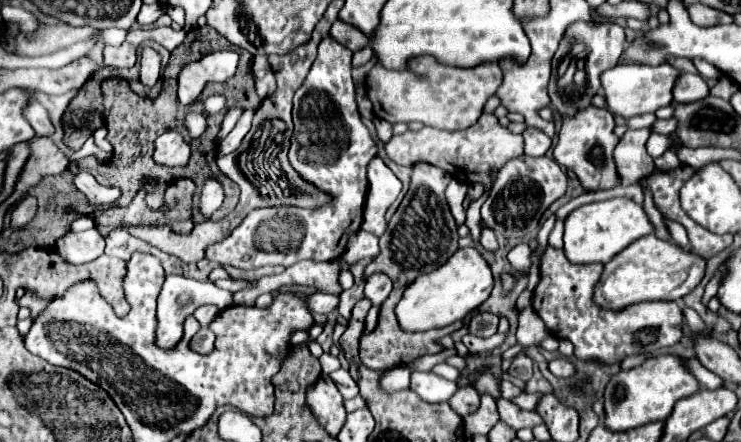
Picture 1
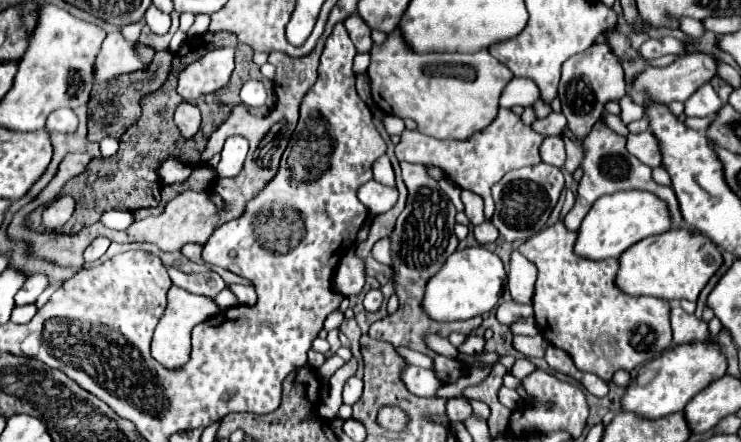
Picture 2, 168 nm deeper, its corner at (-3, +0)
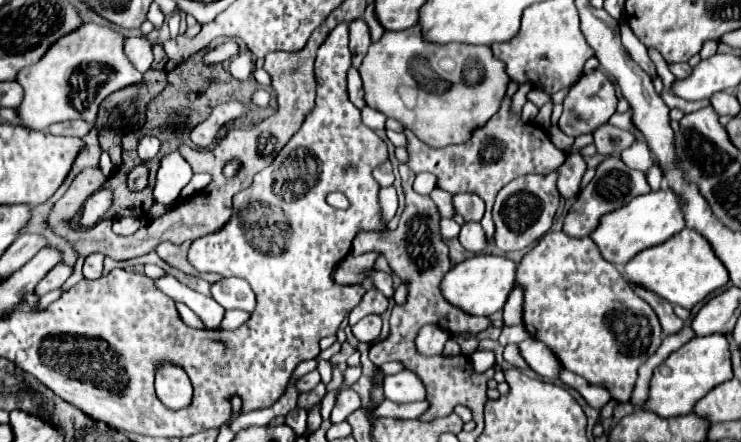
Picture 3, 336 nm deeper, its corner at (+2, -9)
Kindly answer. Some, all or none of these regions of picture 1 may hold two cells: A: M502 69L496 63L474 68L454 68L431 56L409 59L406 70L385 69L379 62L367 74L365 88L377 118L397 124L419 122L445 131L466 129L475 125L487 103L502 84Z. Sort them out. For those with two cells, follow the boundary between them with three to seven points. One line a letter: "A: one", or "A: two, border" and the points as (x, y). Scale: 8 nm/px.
A: one

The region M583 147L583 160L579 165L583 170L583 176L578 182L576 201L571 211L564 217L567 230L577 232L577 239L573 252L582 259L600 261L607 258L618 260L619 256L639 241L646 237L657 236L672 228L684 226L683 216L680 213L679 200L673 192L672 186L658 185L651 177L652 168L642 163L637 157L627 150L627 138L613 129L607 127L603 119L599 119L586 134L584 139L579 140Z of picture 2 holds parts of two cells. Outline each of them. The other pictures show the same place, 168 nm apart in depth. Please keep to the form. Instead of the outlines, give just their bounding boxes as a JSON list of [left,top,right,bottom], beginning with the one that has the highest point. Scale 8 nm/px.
[[564,119,684,232],[573,191,671,261]]

